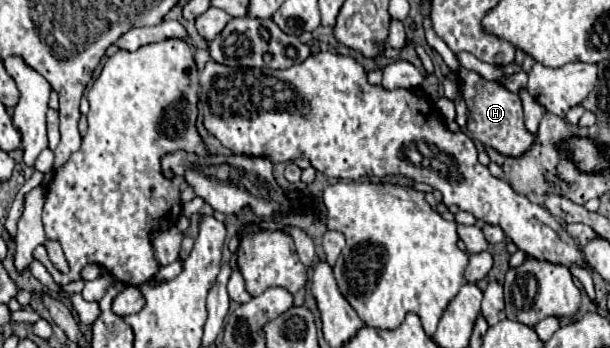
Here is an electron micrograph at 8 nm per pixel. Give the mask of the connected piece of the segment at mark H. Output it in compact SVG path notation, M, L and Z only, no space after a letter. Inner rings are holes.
M459 68L457 72L461 96L467 104L467 132L481 140L485 146L495 148L503 156L517 158L523 152L531 148L531 142L535 142L535 134L531 134L523 124L523 106L521 98L513 92L509 92L501 82L485 80L477 72L471 72L467 68Z

